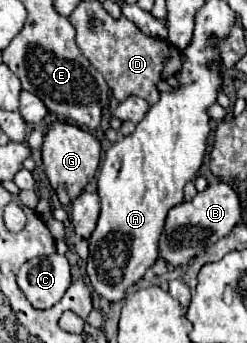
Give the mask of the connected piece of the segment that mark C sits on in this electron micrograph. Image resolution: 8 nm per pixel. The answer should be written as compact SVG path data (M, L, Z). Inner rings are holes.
M56 252L40 256L22 264L16 280L34 308L52 308L70 286L70 264Z

